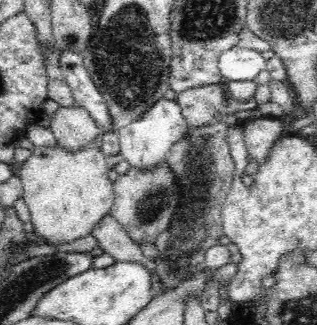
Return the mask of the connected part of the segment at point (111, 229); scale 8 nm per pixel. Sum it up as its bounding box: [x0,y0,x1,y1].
[91,213,166,295]

